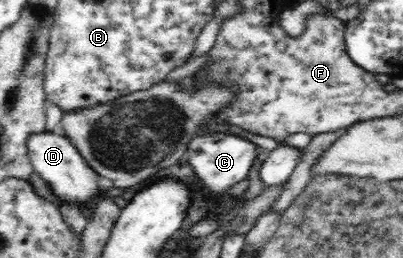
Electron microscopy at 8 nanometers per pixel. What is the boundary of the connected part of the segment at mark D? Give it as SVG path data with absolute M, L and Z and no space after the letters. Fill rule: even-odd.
M48 131L32 135L27 140L29 162L34 172L38 173L46 181L52 192L72 204L86 206L99 201L100 183L106 182L98 178L95 170L87 163L70 139L65 136L56 136Z

